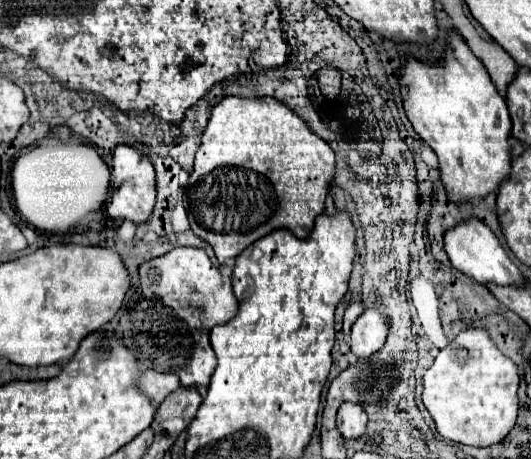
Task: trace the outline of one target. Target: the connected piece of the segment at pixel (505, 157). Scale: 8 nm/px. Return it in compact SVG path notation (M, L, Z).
M451 35L449 49L445 51L445 63L425 65L407 59L407 65L401 71L401 95L405 113L419 133L419 137L437 153L441 183L447 191L447 197L455 205L469 205L473 201L485 199L489 193L497 193L499 185L511 177L511 119L505 105L505 99L497 93L495 85L489 79L483 63L471 53L463 37Z

